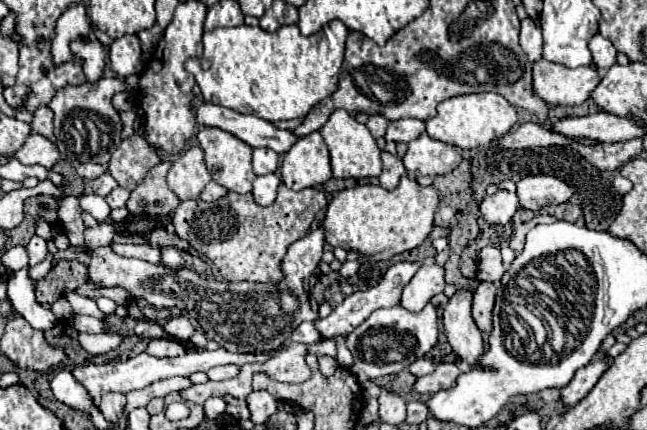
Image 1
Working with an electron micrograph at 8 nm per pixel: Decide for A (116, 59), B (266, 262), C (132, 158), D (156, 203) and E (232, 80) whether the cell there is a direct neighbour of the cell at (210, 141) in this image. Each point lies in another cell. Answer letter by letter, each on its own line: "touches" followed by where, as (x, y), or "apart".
A: apart
B: touches (239, 193)
C: apart
D: apart
E: apart

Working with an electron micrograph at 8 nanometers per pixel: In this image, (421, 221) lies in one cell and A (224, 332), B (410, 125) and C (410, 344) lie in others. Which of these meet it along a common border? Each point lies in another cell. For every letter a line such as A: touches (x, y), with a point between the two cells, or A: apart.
A: touches (323, 232)
B: apart
C: apart

